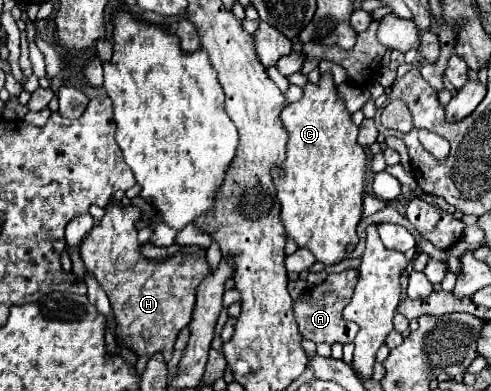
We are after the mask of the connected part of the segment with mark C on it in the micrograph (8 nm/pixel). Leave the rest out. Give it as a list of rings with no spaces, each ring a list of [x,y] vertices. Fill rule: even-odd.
[[[321,74],[317,84],[307,82],[303,98],[283,108],[281,120],[289,132],[283,174],[273,174],[281,200],[281,220],[287,236],[309,248],[325,266],[347,258],[347,244],[357,244],[357,224],[363,210],[367,172],[365,148],[357,144],[359,128],[353,124],[331,74]]]

